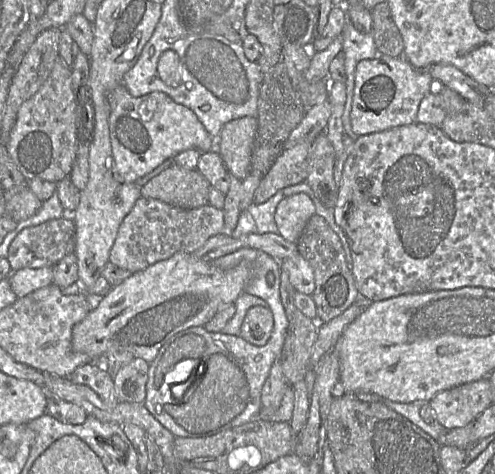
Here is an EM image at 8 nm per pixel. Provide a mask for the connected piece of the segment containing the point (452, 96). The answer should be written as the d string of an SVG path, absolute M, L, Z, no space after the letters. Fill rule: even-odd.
M438 84L421 101L416 122L440 127L447 116L465 112L469 102L455 90Z

